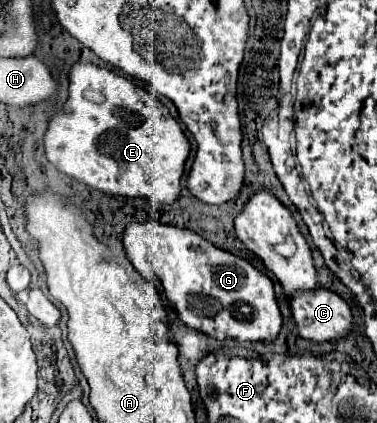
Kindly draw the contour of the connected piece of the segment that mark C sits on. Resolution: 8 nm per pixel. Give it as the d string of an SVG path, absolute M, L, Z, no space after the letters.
M325 287L297 291L291 297L291 311L301 337L317 343L339 339L353 327L349 305Z

